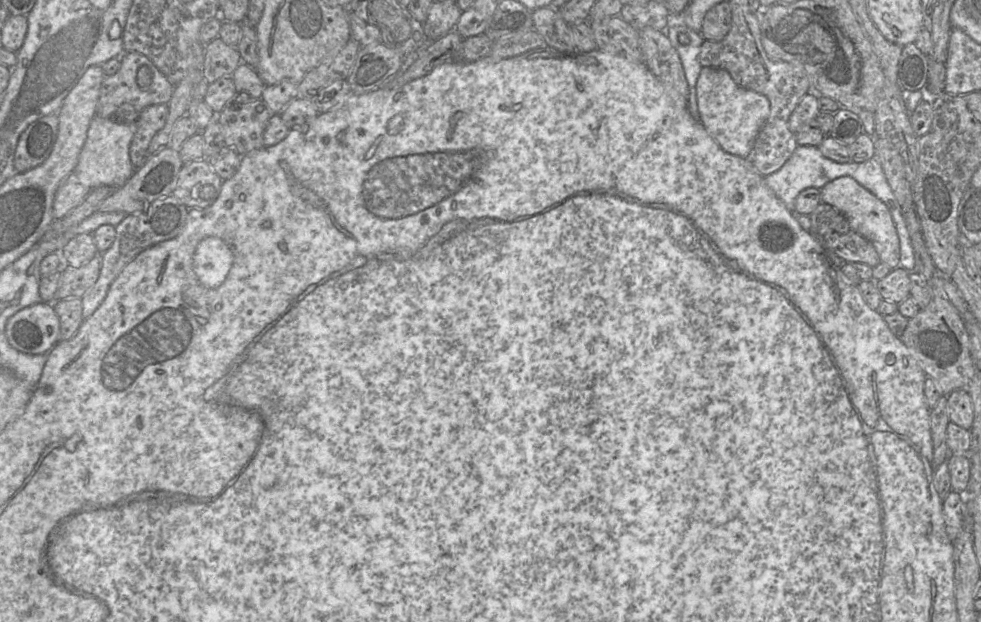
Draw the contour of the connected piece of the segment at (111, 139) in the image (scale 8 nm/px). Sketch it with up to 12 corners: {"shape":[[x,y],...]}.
{"shape":[[96,115],[73,171],[91,189],[122,187],[135,170],[136,122]]}

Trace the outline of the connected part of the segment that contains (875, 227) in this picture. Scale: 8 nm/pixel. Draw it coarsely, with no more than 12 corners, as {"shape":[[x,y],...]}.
{"shape":[[850,176],[828,182],[821,202],[869,240],[882,263],[899,267],[888,207]]}

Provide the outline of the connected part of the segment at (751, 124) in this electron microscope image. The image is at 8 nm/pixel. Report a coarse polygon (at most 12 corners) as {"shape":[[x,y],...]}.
{"shape":[[702,67],[700,123],[727,153],[746,158],[768,98]]}

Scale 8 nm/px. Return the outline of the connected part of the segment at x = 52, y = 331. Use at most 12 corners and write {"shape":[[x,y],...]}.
{"shape":[[40,301],[9,318],[17,351],[47,354],[60,341],[52,303]]}

